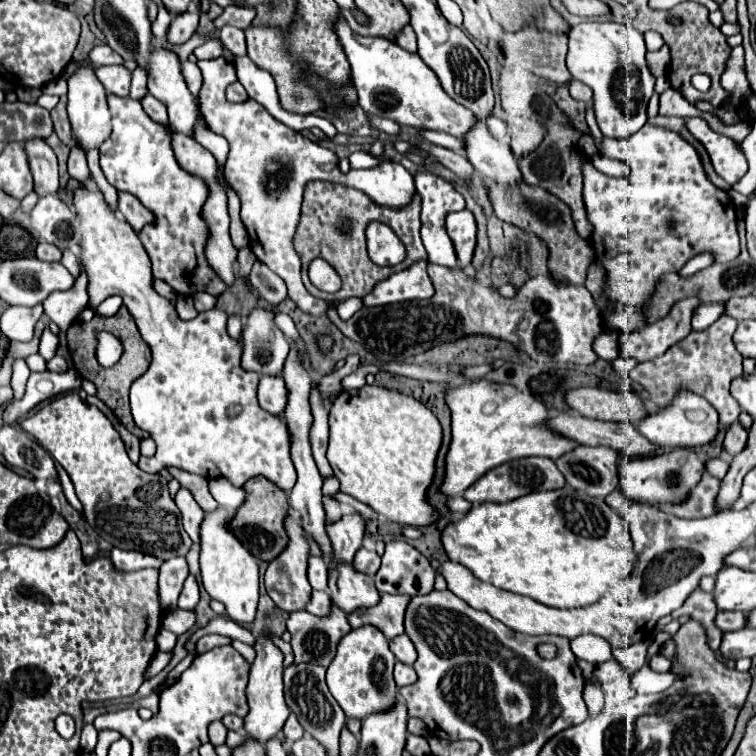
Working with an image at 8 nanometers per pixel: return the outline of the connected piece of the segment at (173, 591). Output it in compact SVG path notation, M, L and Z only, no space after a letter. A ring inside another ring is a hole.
M175 556L171 560L165 560L163 566L159 568L159 600L163 610L173 610L177 606L177 598L179 592L183 588L183 582L189 574L187 570L187 562L183 556Z

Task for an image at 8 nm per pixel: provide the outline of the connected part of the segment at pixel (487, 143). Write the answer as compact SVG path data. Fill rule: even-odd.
M467 134L465 152L473 168L481 172L483 178L507 186L521 182L521 172L511 148L495 140L491 134Z

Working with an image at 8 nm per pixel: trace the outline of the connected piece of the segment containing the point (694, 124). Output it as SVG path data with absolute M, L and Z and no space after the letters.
M699 116L687 118L687 128L707 148L715 172L729 186L733 186L735 182L739 182L747 174L747 160L731 138L713 132L709 128L707 120L703 120Z

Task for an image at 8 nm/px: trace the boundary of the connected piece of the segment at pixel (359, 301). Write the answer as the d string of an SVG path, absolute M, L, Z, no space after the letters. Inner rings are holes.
M347 298L343 302L339 302L337 306L337 312L343 320L349 320L359 308L363 308L363 298Z

